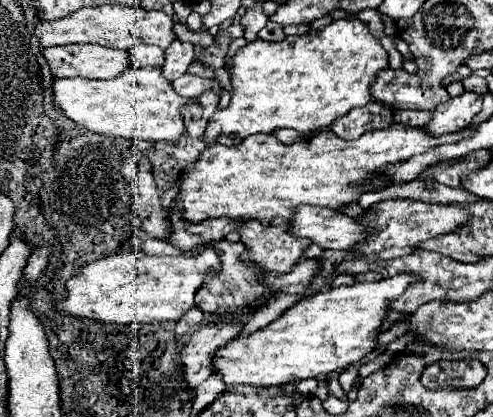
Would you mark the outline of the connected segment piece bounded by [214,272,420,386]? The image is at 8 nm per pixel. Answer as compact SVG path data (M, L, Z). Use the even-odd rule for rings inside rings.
M402 272L380 282L356 282L304 298L284 310L282 316L266 328L252 332L250 336L238 336L218 350L214 370L224 376L226 386L280 386L356 364L376 350L390 304L418 280L420 276Z

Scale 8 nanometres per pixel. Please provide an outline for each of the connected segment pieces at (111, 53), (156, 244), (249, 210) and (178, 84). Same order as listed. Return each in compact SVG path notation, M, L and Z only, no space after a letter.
M94 44L52 46L42 52L56 78L114 78L130 66L130 54L126 50Z
M154 238L154 240L146 240L146 242L142 242L140 246L134 246L134 250L142 250L142 252L146 252L146 254L158 254L158 256L164 256L164 254L168 254L168 256L184 254L182 250L170 246L170 244L164 242L164 240L156 240L156 238Z
M392 124L390 128L366 132L358 140L342 140L334 132L320 132L296 144L282 144L274 134L254 134L232 148L214 142L182 174L178 200L182 200L184 218L190 222L228 216L256 218L262 224L270 224L278 216L290 220L296 208L304 204L344 208L346 204L358 202L362 194L388 186L382 172L386 164L404 162L430 148L460 142L474 132L474 128L464 128L460 132L432 136L424 128Z
M186 72L184 76L180 76L178 80L172 82L174 84L174 90L180 94L180 96L202 96L204 92L216 92L218 96L224 92L222 84L216 80L216 78L202 78L202 76L196 76L196 74L190 74Z

